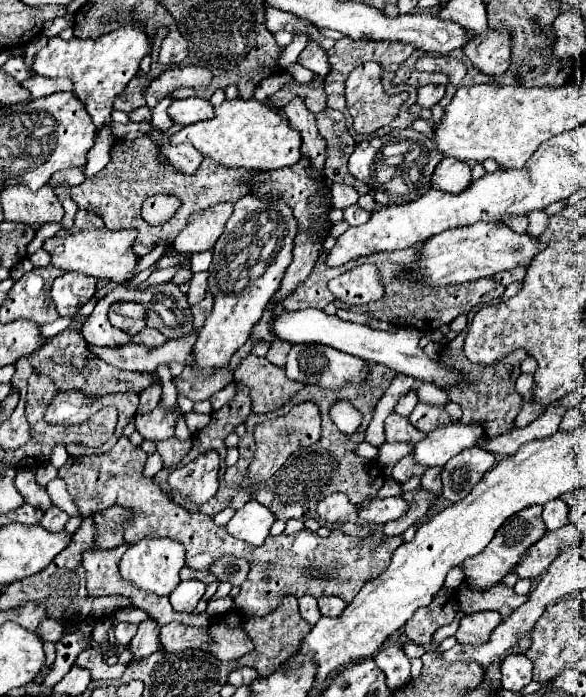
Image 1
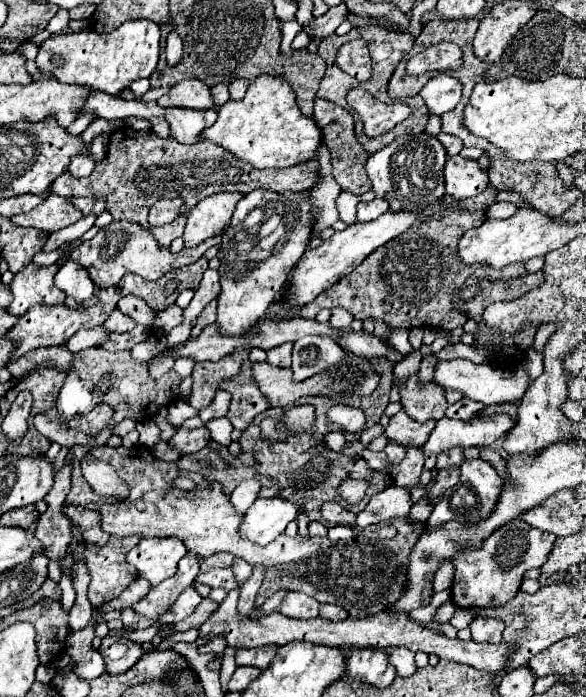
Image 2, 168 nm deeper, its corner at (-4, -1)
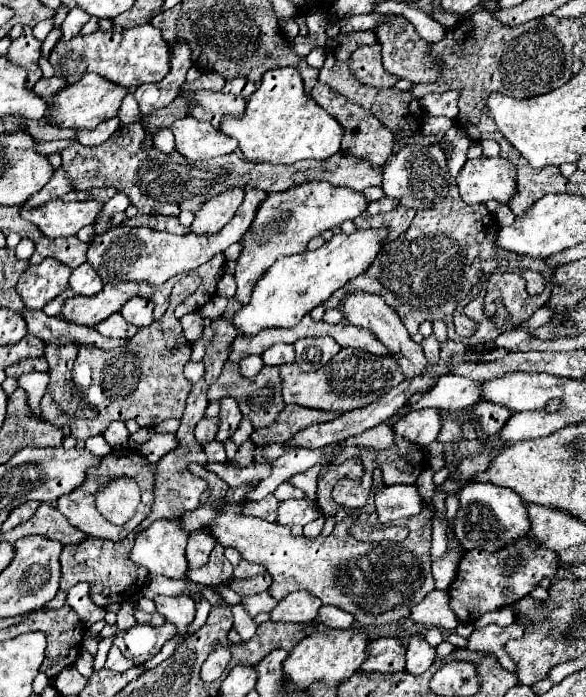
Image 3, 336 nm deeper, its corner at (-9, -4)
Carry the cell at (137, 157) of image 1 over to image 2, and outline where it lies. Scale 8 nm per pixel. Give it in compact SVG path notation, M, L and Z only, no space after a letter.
M121 126L109 136L107 156L95 164L95 170L87 178L75 178L69 172L63 172L53 184L51 190L59 196L95 196L107 200L107 210L115 220L137 222L147 230L153 230L157 242L161 246L169 246L175 238L183 236L185 216L177 218L171 224L161 228L151 228L147 222L149 208L161 198L181 198L187 200L187 208L191 210L199 200L217 194L217 192L241 192L249 194L257 188L267 188L273 192L303 192L311 190L319 182L319 164L315 160L297 164L293 168L283 170L257 170L243 160L237 160L225 148L201 140L197 144L179 144L177 140L163 140L153 130L133 130L131 126Z

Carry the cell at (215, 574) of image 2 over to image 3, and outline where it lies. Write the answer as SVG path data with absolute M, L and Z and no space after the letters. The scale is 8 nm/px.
M266 573L266 575L256 575L250 579L230 579L228 587L236 591L238 595L254 595L254 593L266 591L270 583L272 583L272 577Z

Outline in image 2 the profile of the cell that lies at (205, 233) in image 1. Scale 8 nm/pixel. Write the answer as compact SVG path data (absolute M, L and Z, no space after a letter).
M221 192L201 200L189 214L185 226L185 246L197 246L223 230L233 216L233 208L243 198L239 192Z

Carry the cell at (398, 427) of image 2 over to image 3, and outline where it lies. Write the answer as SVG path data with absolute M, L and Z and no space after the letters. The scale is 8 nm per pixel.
M434 409L412 411L406 417L402 417L398 423L394 423L392 429L394 433L402 435L406 441L426 447L438 437L442 429L442 415L440 411L434 411Z

